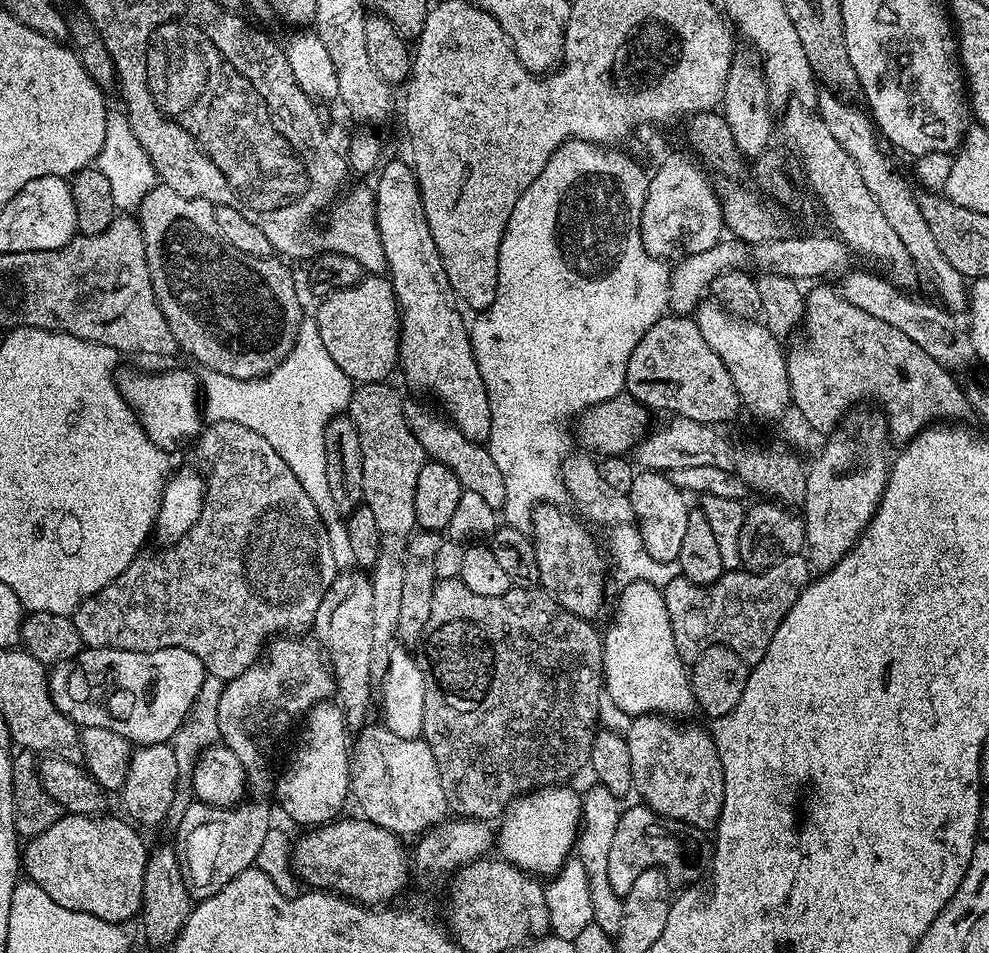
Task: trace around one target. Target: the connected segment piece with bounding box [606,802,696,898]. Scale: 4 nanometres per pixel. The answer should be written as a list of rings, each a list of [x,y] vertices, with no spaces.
[[[636,802],[633,808],[625,807],[621,811],[606,869],[610,877],[610,886],[614,886],[614,894],[618,894],[621,898],[626,895],[630,886],[634,886],[638,874],[642,874],[642,870],[647,868],[663,866],[666,869],[666,880],[669,885],[692,886],[695,882],[696,872],[692,869],[691,862],[684,857],[683,846],[663,826],[665,827],[662,817],[643,802]]]

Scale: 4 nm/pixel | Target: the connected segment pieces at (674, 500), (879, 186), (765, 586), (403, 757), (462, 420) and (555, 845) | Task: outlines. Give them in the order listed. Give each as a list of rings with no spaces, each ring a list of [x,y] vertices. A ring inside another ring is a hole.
[[[637,471],[634,486],[627,492],[630,506],[636,515],[634,524],[640,530],[640,537],[650,554],[663,564],[679,561],[682,541],[686,539],[686,518],[690,511],[685,493],[672,485],[671,479],[662,472]]]
[[[832,90],[824,91],[828,92],[824,92],[820,96],[818,115],[826,126],[826,130],[830,130],[830,134],[834,134],[834,138],[838,138],[842,150],[846,150],[846,154],[850,154],[850,158],[854,161],[854,166],[858,166],[858,170],[862,173],[862,182],[866,182],[866,190],[870,190],[870,194],[874,194],[874,202],[878,202],[878,207],[881,208],[882,215],[886,217],[886,222],[890,222],[890,226],[894,226],[894,231],[897,232],[902,246],[906,246],[906,251],[910,253],[913,264],[923,275],[925,272],[932,279],[937,294],[941,296],[939,299],[942,301],[943,307],[956,314],[959,314],[963,308],[965,311],[970,304],[970,288],[966,283],[966,277],[958,270],[954,270],[954,266],[950,266],[950,262],[946,262],[946,254],[942,254],[942,250],[938,250],[938,242],[934,242],[934,233],[930,231],[930,225],[927,224],[926,218],[922,218],[918,196],[912,193],[911,186],[896,173],[891,158],[880,149],[882,140],[873,121],[863,111],[860,113],[854,105],[847,104],[840,97],[843,95]]]
[[[803,555],[787,556],[770,566],[765,572],[749,572],[747,570],[728,570],[713,584],[691,584],[682,575],[675,576],[669,584],[663,585],[662,591],[666,602],[666,612],[670,614],[668,630],[671,647],[685,661],[695,661],[701,652],[721,644],[724,648],[734,650],[744,659],[745,664],[754,666],[762,662],[766,650],[770,646],[770,638],[782,626],[790,606],[798,602],[805,586],[810,583],[810,564]]]
[[[365,726],[359,729],[360,741],[355,741],[350,756],[352,779],[350,796],[360,807],[359,815],[401,838],[411,832],[423,834],[429,828],[443,824],[449,815],[442,778],[438,778],[438,762],[434,750],[422,738],[398,738],[383,726]]]
[[[407,159],[386,164],[375,177],[374,195],[376,225],[386,254],[386,276],[392,282],[396,305],[400,307],[399,371],[404,371],[405,378],[414,387],[433,392],[444,407],[443,415],[466,434],[466,438],[487,441],[490,402],[486,398],[486,386],[482,374],[478,374],[466,320],[464,324],[460,317],[456,291],[450,286],[450,278],[446,278],[438,246],[434,246],[434,234],[430,234],[426,222],[416,170]]]
[[[541,786],[508,805],[498,827],[499,855],[537,878],[551,878],[573,855],[580,831],[582,796],[572,786]]]

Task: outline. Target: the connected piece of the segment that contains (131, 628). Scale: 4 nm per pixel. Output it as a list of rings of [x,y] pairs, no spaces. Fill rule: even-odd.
[[[218,421],[209,423],[201,431],[196,444],[196,456],[204,463],[203,471],[206,473],[206,495],[204,497],[204,509],[198,518],[198,522],[189,530],[188,535],[175,541],[174,546],[165,554],[164,560],[144,560],[132,564],[114,582],[110,582],[98,594],[86,598],[76,607],[74,619],[78,626],[78,634],[82,642],[89,648],[121,648],[131,652],[153,652],[163,648],[185,648],[190,654],[198,654],[198,658],[204,664],[207,675],[217,676],[230,681],[238,678],[238,674],[245,672],[250,666],[254,666],[261,659],[266,645],[273,638],[281,634],[304,634],[316,623],[318,606],[322,606],[322,598],[326,598],[326,592],[336,581],[338,571],[334,564],[333,551],[330,550],[330,538],[327,530],[320,520],[319,512],[306,494],[302,484],[295,477],[294,471],[275,452],[260,434],[238,422]]]

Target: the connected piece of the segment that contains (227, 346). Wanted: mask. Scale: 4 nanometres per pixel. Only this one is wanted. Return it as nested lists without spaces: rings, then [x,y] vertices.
[[[157,183],[156,187],[149,190],[141,198],[138,205],[138,223],[140,233],[144,239],[144,249],[146,250],[146,266],[150,270],[152,279],[152,289],[156,295],[158,306],[166,318],[168,328],[174,334],[177,345],[181,349],[185,348],[194,359],[200,363],[201,369],[210,369],[221,374],[226,374],[230,378],[238,379],[258,379],[260,376],[272,372],[283,362],[294,346],[295,338],[298,337],[298,330],[302,319],[300,312],[300,296],[296,293],[296,280],[292,277],[292,272],[287,268],[285,261],[272,256],[251,256],[242,254],[242,250],[234,250],[228,247],[228,243],[218,234],[218,222],[214,222],[216,205],[202,198],[186,198],[178,194],[178,190],[170,190],[164,184]]]

